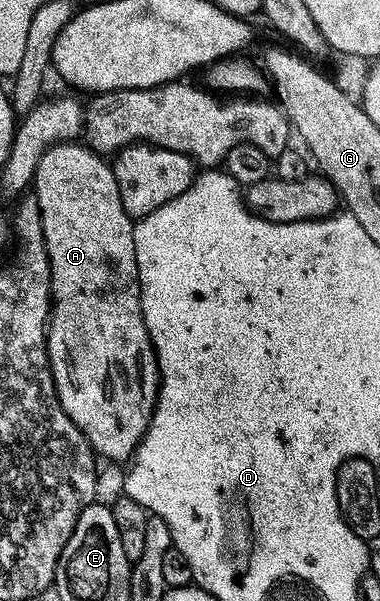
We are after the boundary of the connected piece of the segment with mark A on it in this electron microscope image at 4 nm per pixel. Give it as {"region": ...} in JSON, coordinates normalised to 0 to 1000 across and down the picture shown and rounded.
{"region":[[[189,233],[132,243],[118,253],[118,260],[108,260],[108,266],[97,273],[87,304],[87,324],[105,343],[116,409],[126,419],[126,439],[134,441],[134,521],[132,537],[124,544],[126,599],[134,602],[145,651],[182,692],[182,699],[192,699],[192,705],[203,705],[203,712],[229,727],[229,735],[263,764],[295,762],[303,769],[326,767],[324,770],[332,770],[353,757],[366,737],[376,734],[408,684],[408,671],[418,667],[418,594],[408,591],[397,561],[382,546],[382,526],[366,491],[361,419],[350,399],[355,369],[334,354],[329,339],[318,339],[318,319],[308,313],[308,293],[295,271],[274,258],[242,250],[237,243],[226,240],[205,243],[203,238],[205,235]]]}

